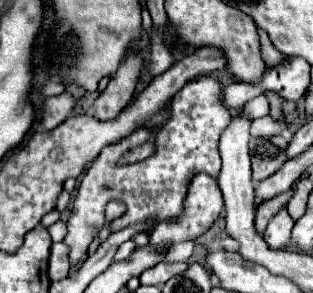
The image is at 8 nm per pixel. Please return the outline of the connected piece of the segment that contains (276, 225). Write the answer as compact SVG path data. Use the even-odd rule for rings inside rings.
M283 209L283 211L279 211L273 219L271 219L271 223L267 225L267 231L265 231L265 241L267 241L267 245L271 247L271 249L275 249L275 251L279 251L279 249L285 249L287 245L289 245L289 241L291 241L291 229L293 229L293 219L291 219L291 215L287 213L287 209Z

